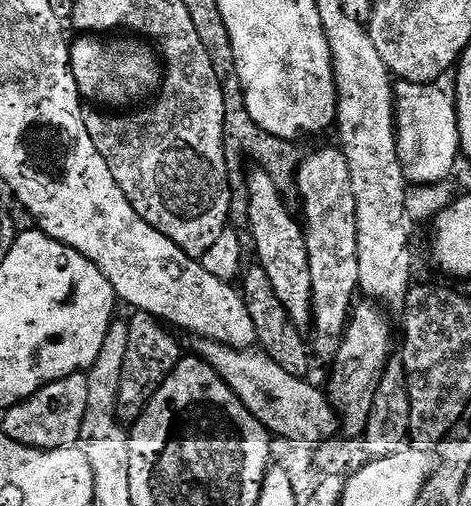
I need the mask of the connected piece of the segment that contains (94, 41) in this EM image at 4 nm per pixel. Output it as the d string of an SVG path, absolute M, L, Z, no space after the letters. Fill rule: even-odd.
M80 34L75 38L77 40L70 44L72 77L81 97L92 103L89 105L103 106L108 110L128 110L147 101L157 91L162 79L162 64L151 43L140 38L112 40L116 38L101 38L96 34Z

